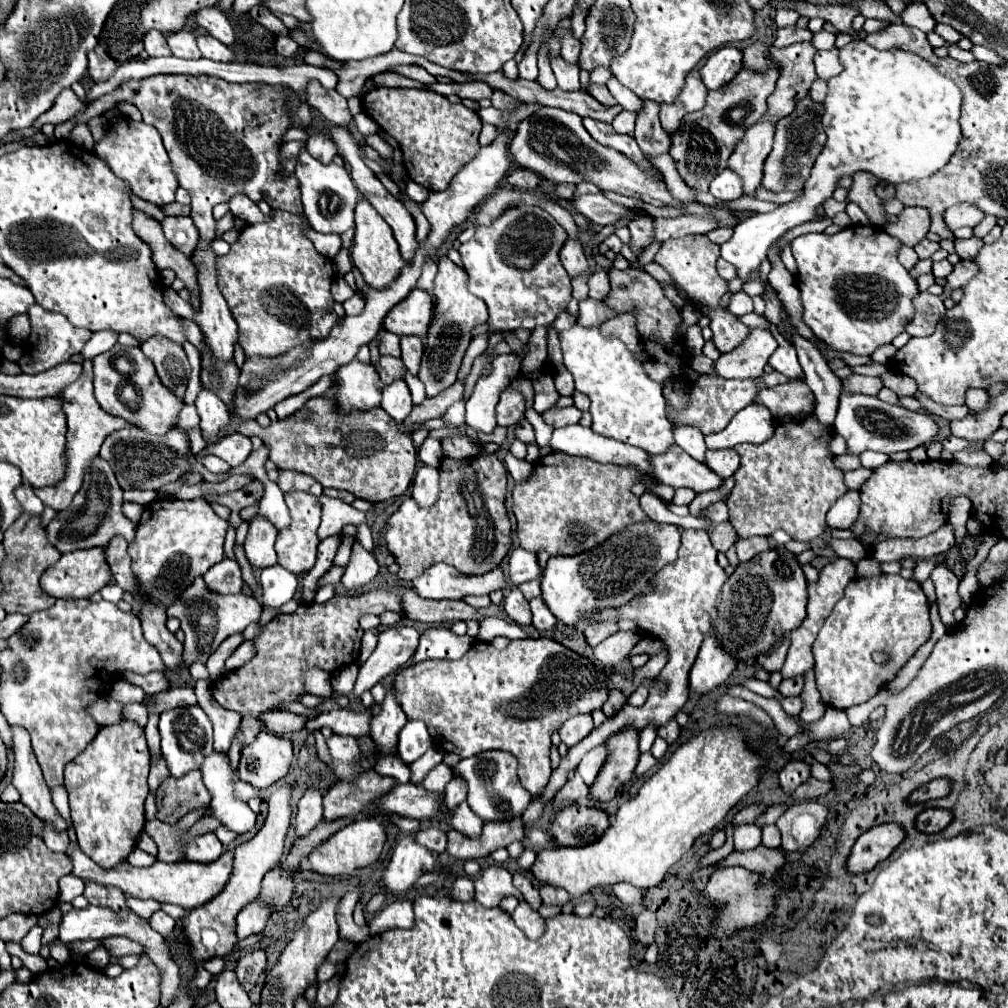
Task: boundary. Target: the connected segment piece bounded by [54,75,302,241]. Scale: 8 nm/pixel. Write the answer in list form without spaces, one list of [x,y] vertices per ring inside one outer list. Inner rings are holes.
[[[166,75],[146,77],[146,81],[126,81],[122,89],[114,89],[114,93],[92,101],[84,113],[56,125],[54,137],[66,139],[76,121],[90,121],[114,109],[120,101],[136,105],[142,113],[142,121],[158,129],[178,185],[192,197],[190,217],[202,239],[212,241],[216,237],[212,207],[226,203],[236,193],[244,193],[256,203],[266,201],[272,209],[302,215],[300,183],[294,175],[282,173],[282,163],[278,161],[282,135],[292,125],[286,105],[288,91],[282,85],[230,83],[210,75]]]

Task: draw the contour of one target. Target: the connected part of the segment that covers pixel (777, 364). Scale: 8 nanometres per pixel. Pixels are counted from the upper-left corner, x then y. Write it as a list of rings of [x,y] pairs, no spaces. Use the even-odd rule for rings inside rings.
[[[774,324],[770,325],[770,331],[778,342],[778,349],[772,353],[772,357],[768,359],[768,363],[770,363],[776,371],[780,371],[782,375],[788,375],[788,377],[792,377],[792,379],[802,377],[804,373],[802,373],[802,367],[800,367],[800,363],[798,363],[798,359],[796,359],[794,347],[780,335]]]

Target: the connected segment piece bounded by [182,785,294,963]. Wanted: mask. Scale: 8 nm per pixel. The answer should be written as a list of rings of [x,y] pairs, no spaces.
[[[282,785],[278,787],[272,797],[270,797],[270,807],[268,807],[268,817],[264,827],[248,841],[242,843],[234,849],[234,871],[232,877],[228,881],[228,885],[224,887],[224,891],[214,897],[212,901],[208,901],[206,905],[192,909],[190,913],[184,915],[182,921],[182,933],[186,933],[186,941],[190,941],[190,951],[194,953],[194,961],[204,963],[210,957],[226,957],[234,951],[238,939],[236,939],[236,915],[250,903],[254,901],[254,897],[260,893],[260,883],[266,871],[270,871],[284,855],[284,837],[286,837],[286,829],[290,825],[290,817],[292,817],[292,809],[290,809],[290,795],[292,795],[290,785]]]

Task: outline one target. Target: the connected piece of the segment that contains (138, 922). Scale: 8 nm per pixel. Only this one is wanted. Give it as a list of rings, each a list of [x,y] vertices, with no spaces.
[[[90,905],[86,909],[72,909],[70,913],[66,913],[62,917],[62,923],[60,923],[60,941],[62,943],[72,943],[72,941],[78,941],[78,939],[106,939],[106,937],[114,937],[114,935],[124,935],[124,937],[130,937],[132,941],[146,945],[146,949],[148,949],[146,955],[162,971],[162,1001],[160,1001],[160,1005],[162,1007],[170,1005],[170,1001],[174,1001],[174,993],[178,993],[178,985],[182,985],[182,977],[178,977],[178,965],[174,965],[174,961],[168,955],[168,947],[166,947],[164,937],[150,927],[148,919],[136,915],[130,909],[114,913],[112,909]]]

